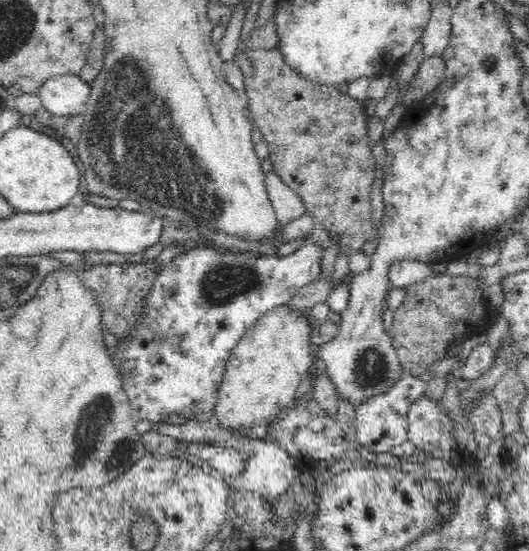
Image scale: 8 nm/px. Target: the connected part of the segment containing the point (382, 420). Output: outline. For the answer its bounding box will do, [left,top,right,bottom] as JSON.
[356,369,425,453]

